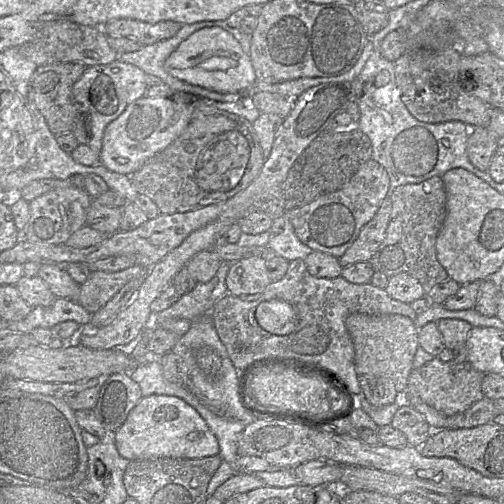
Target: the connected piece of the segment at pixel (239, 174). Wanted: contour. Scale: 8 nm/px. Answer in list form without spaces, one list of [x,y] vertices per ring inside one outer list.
[[[174,91],[170,99],[177,104],[191,104],[192,117],[172,143],[129,176],[137,194],[148,197],[158,214],[174,214],[226,200],[248,186],[264,161],[250,122],[216,108],[216,101],[190,93]]]

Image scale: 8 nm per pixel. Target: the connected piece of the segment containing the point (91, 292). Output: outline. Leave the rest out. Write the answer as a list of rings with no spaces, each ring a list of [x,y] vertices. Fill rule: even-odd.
[[[132,265],[117,272],[91,271],[87,280],[80,285],[80,294],[76,301],[88,313],[93,314],[103,307],[124,285],[136,278],[143,278],[148,269]]]

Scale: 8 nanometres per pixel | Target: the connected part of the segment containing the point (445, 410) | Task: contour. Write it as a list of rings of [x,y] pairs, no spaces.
[[[434,357],[425,365],[411,371],[403,401],[415,405],[426,403],[445,416],[453,416],[465,411],[475,402],[483,399],[481,384],[484,374],[475,370],[470,363],[443,362]]]

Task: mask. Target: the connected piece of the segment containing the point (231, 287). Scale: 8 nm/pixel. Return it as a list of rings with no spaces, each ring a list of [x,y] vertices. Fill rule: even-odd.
[[[263,257],[243,258],[230,264],[224,280],[225,293],[236,297],[261,294],[269,283]]]

